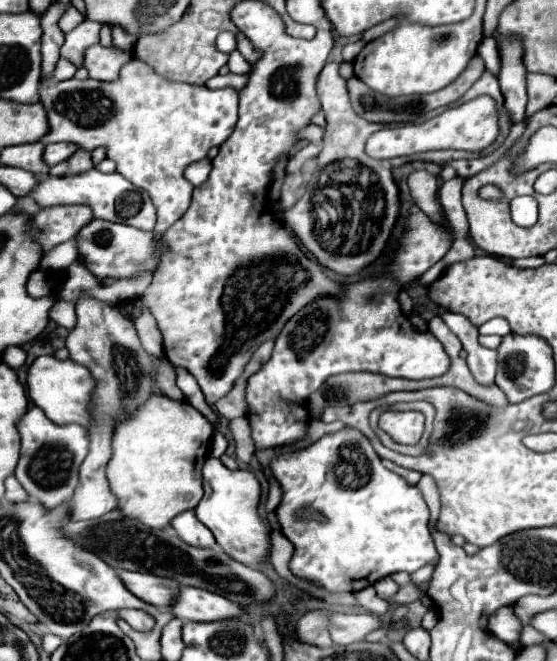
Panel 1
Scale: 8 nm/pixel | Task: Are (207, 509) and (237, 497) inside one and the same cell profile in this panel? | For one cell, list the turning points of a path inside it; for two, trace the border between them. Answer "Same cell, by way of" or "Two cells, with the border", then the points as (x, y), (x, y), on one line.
Same cell, by way of (222, 505)

